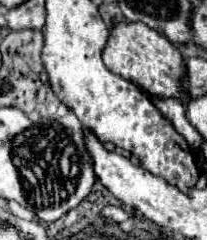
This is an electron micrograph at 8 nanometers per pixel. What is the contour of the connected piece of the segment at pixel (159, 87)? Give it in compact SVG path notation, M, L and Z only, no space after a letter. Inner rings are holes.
M116 22L110 40L104 48L104 64L110 72L120 74L122 78L138 84L148 96L154 98L178 98L182 104L188 104L186 90L182 86L182 78L186 74L186 62L180 50L160 32L148 28L142 22Z

